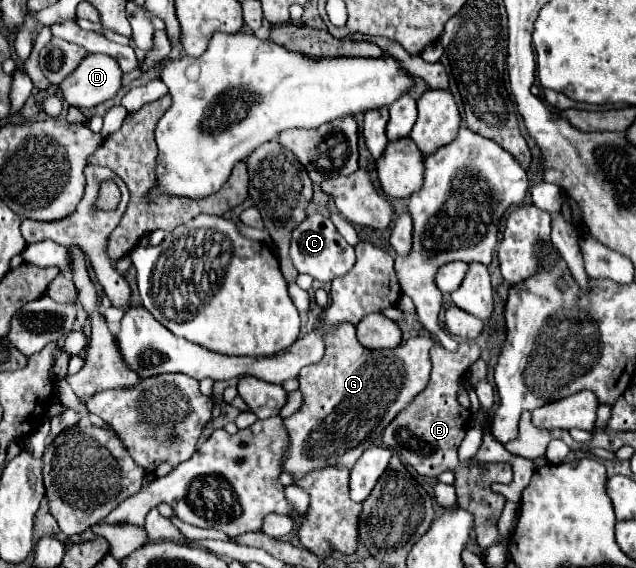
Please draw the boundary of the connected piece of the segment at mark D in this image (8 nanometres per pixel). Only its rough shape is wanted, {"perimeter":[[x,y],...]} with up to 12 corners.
{"perimeter":[[86,55],[60,83],[80,109],[116,95],[122,73],[112,57]]}

